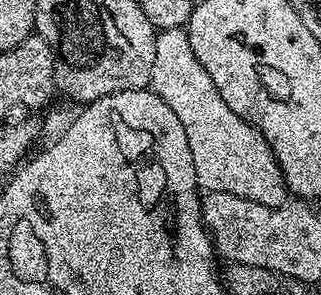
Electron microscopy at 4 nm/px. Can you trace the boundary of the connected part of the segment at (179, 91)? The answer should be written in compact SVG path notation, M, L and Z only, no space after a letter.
M168 28L157 31L156 60L152 63L152 80L149 89L172 112L176 112L176 120L184 128L184 136L188 136L188 149L192 152L192 168L194 181L203 191L232 192L232 196L244 196L244 200L256 200L256 204L265 206L282 206L288 200L286 181L282 175L280 164L272 152L272 148L264 140L264 136L252 124L240 120L228 104L224 104L224 96L216 92L216 84L212 84L212 76L204 72L204 64L196 60L196 52L192 52L189 33L183 28Z

